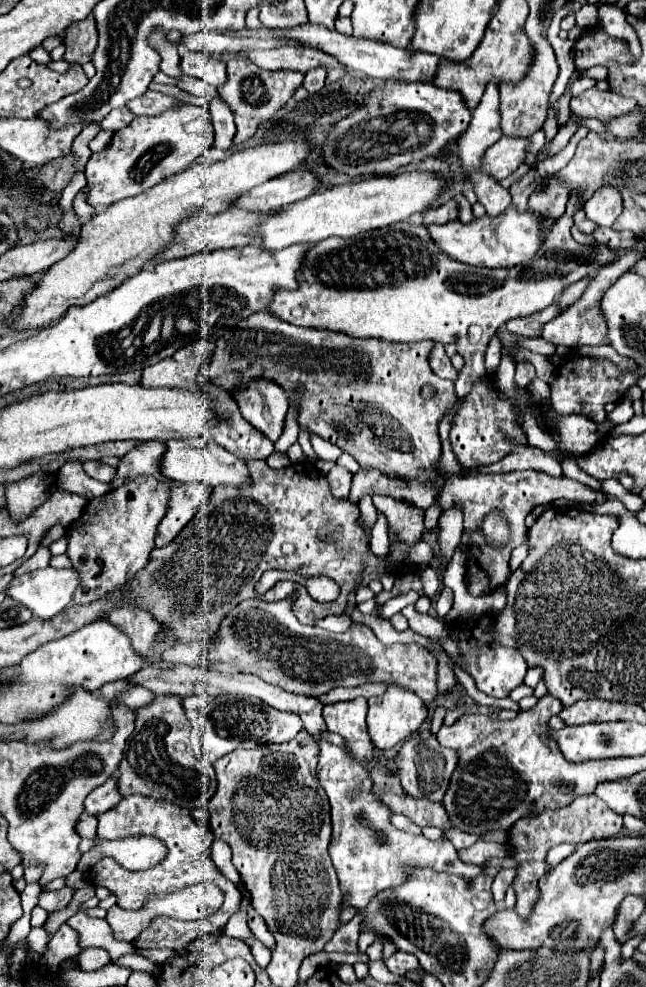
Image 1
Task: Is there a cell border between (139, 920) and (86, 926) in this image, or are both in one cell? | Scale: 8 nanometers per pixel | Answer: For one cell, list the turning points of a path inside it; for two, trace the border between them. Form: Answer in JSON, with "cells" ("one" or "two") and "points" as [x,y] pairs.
{"cells":"two","points":[[105,918],[106,923],[108,923],[111,932],[113,933],[113,940],[116,940],[118,943],[132,943]]}

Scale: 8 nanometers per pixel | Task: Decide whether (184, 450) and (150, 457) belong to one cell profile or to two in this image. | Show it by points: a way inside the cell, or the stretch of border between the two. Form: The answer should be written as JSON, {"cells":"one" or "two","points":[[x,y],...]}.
{"cells":"two","points":[[165,442],[166,450],[164,451],[164,454],[161,458],[161,463],[159,464],[159,470],[165,478]]}

